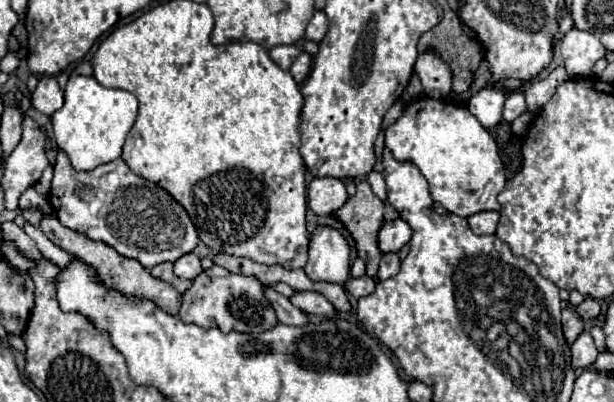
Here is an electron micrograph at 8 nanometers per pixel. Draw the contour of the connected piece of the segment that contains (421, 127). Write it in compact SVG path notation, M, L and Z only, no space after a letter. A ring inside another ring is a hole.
M423 97L419 101L413 101L405 107L405 113L385 131L385 145L391 149L393 157L399 161L411 159L425 179L429 181L429 191L435 203L443 205L449 213L455 213L459 217L469 217L479 211L501 211L501 205L497 203L497 195L505 189L505 167L499 157L499 149L495 139L483 129L483 125L475 119L475 115L469 113L467 107L451 105L445 101L435 101L429 97ZM493 183L493 189L489 193L489 199L485 203L479 203L479 195L483 193L485 185Z

